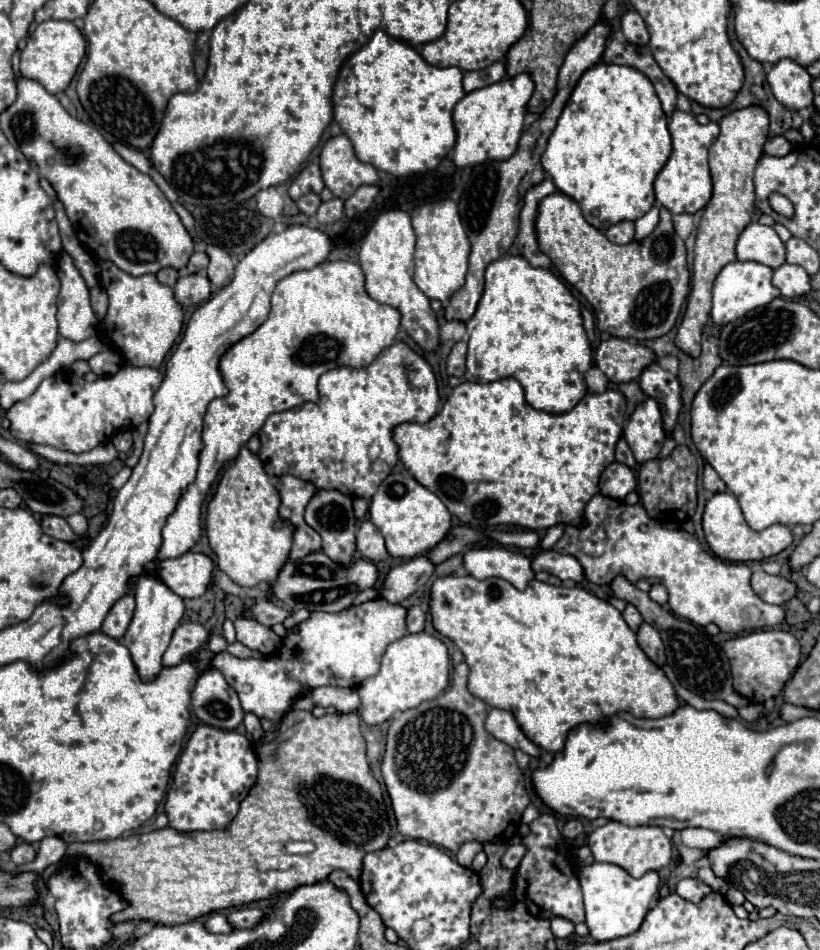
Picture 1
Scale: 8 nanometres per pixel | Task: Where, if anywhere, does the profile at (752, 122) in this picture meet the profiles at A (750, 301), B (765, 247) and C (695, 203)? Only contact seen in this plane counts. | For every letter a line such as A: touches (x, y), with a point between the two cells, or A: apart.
A: touches (713, 285)
B: touches (738, 238)
C: touches (709, 167)

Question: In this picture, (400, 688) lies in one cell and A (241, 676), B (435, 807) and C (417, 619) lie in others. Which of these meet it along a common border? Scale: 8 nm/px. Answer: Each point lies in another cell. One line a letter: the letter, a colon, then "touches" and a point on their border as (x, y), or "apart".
A: touches (380, 660)
B: touches (422, 702)
C: touches (416, 632)

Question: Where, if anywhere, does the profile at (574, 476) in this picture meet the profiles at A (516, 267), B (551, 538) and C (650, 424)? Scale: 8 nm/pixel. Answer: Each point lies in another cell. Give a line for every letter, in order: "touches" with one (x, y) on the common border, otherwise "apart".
A: touches (524, 394)
B: touches (555, 525)
C: touches (623, 426)

